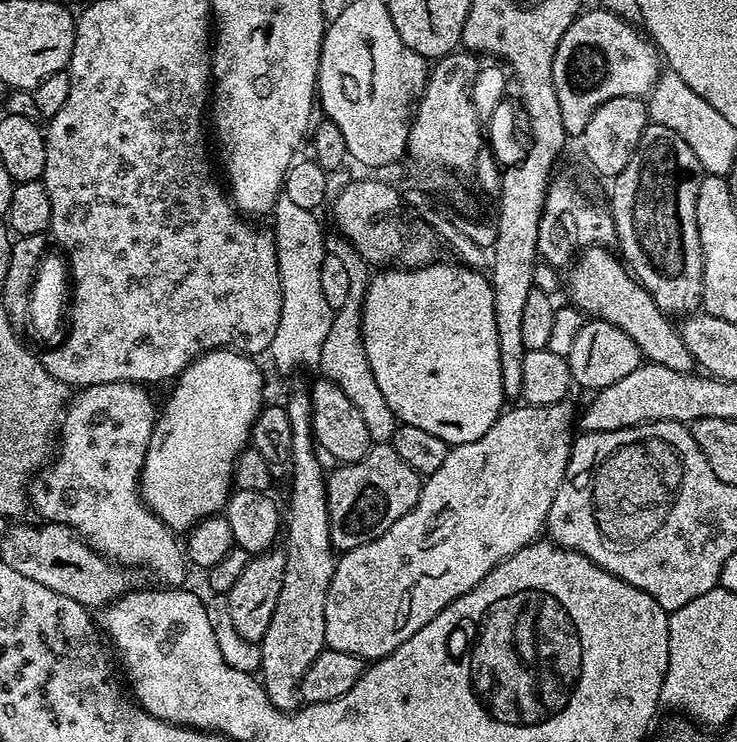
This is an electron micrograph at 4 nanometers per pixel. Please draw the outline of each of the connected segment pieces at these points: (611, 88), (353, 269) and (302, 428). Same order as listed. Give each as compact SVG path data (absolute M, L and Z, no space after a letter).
M599 6L581 11L570 30L562 34L558 54L554 54L554 94L558 94L565 133L583 137L594 110L610 98L647 97L661 71L662 57L656 45L645 39L635 23Z
M339 234L327 235L323 249L326 254L340 259L346 269L347 275L349 275L349 300L338 309L330 322L330 330L326 340L322 343L322 352L318 361L319 375L325 380L334 382L334 386L338 386L338 390L342 390L342 394L346 394L346 398L350 398L350 402L354 402L358 414L362 414L362 418L366 422L366 430L370 430L373 444L386 444L396 433L398 421L394 410L390 410L390 406L386 406L386 398L382 394L382 390L378 390L378 382L374 382L374 370L370 370L370 362L366 358L366 346L362 338L364 293L360 291L360 276L355 262L365 267L367 260L353 244Z
M311 391L290 393L286 407L292 431L292 494L288 508L286 504L286 531L282 536L286 566L274 618L270 618L270 626L266 626L266 634L258 642L261 652L258 676L274 707L290 712L301 707L300 680L326 647L326 594L334 578L338 553L330 538L326 468L324 472L316 457L318 445L312 434Z

